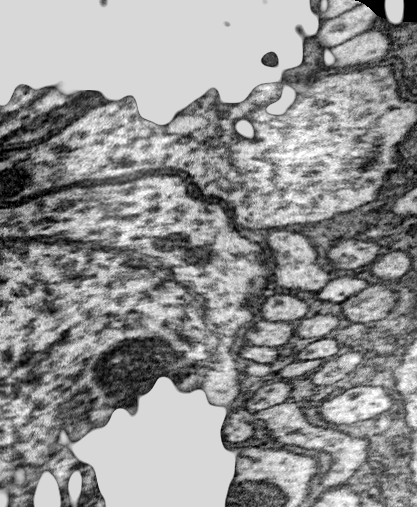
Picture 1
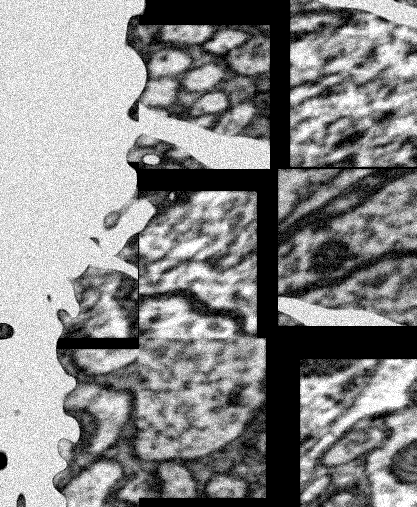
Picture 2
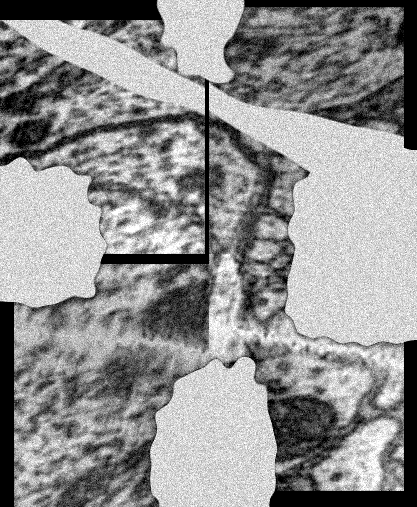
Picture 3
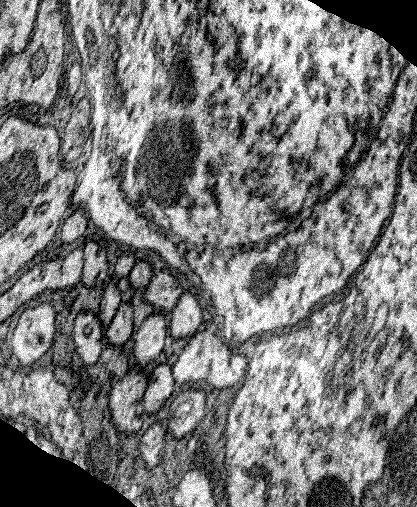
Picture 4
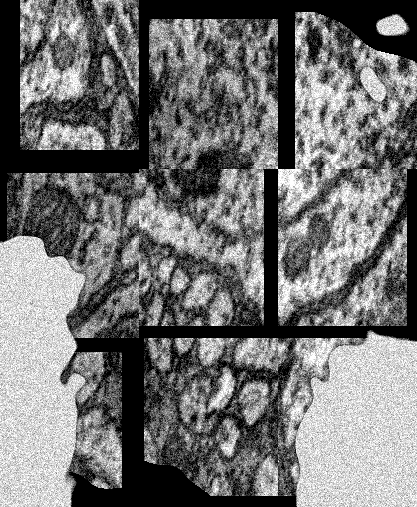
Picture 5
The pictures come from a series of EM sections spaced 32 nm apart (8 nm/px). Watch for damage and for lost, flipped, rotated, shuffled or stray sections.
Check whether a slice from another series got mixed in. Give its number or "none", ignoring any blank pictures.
none

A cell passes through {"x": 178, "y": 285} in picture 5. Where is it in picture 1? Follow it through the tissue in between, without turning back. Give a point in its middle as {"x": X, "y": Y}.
{"x": 261, "y": 355}

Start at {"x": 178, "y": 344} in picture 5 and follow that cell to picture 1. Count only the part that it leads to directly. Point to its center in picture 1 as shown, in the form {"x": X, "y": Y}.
{"x": 320, "y": 349}

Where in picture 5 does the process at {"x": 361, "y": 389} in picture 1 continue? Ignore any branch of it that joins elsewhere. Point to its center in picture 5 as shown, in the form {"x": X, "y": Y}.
{"x": 87, "y": 370}

